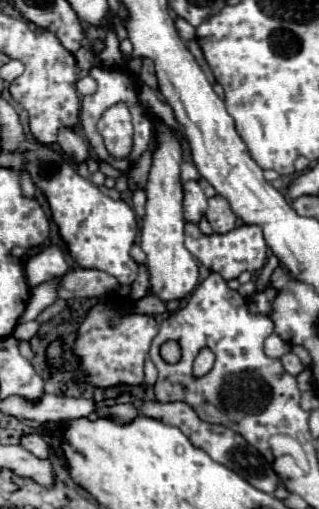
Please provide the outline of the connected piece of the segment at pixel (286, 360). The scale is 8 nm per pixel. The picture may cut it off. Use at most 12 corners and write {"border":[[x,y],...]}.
{"border":[[293,352],[281,358],[283,368],[297,376],[303,372],[301,360]]}

